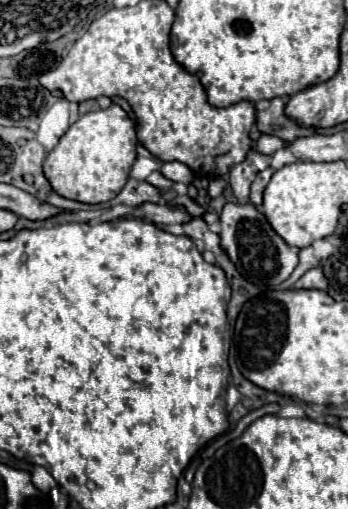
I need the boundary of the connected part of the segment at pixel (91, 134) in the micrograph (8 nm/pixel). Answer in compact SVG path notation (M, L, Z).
M111 104L105 110L99 108L79 116L79 120L61 136L59 144L47 154L43 170L57 194L87 204L101 204L121 192L135 158L137 136L133 120L119 104Z

